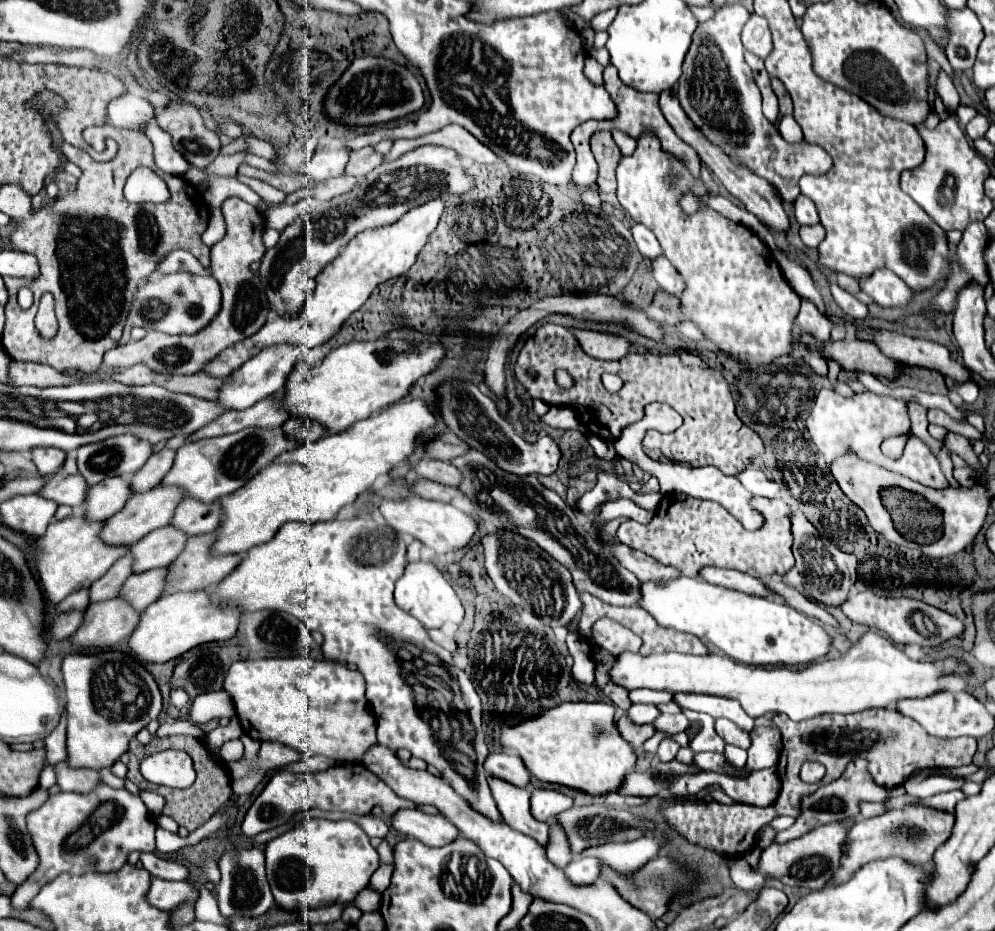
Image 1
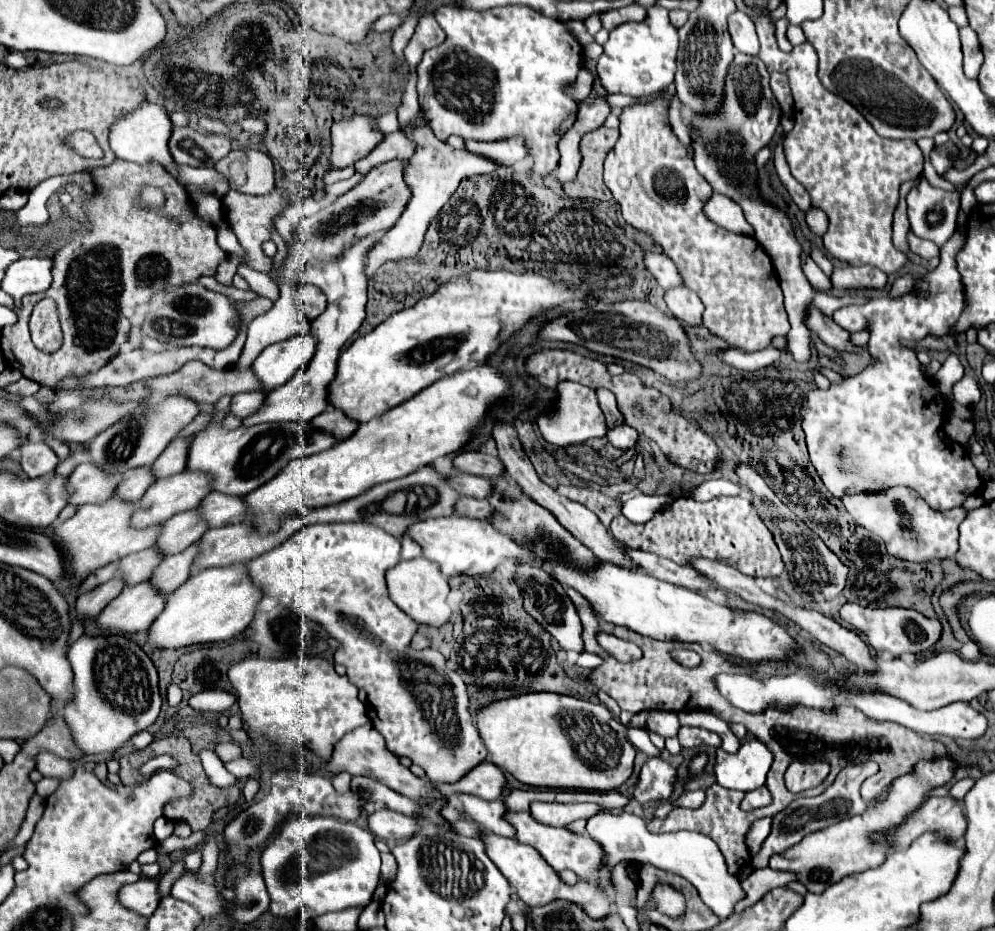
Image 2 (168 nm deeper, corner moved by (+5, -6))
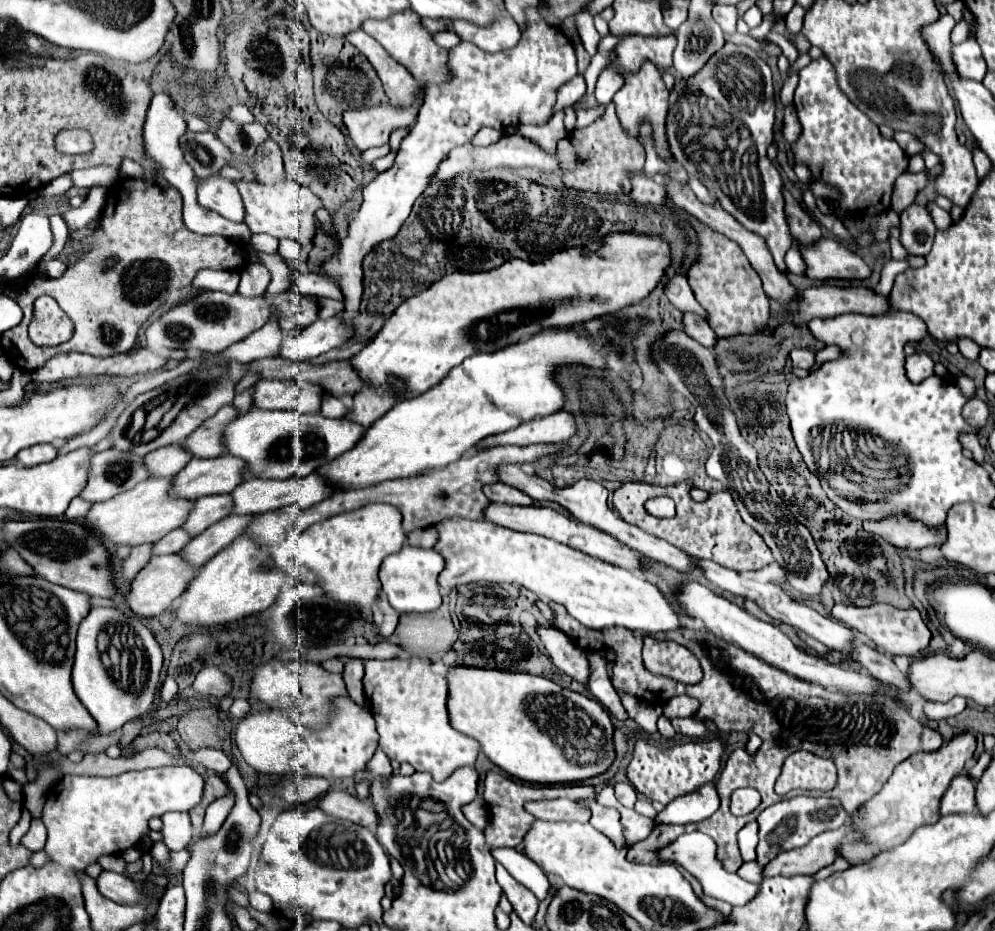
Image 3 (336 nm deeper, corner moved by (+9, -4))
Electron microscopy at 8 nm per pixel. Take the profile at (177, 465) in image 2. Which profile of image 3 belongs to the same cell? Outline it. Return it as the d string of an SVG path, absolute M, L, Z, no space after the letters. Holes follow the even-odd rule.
M234 406L220 408L212 418L204 420L180 446L192 454L192 458L216 458L222 454L220 432L228 420L236 418Z

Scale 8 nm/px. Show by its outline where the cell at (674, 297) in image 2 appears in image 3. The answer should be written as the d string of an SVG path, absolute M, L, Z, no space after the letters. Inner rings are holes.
M684 312L682 324L684 324L684 332L688 336L692 336L694 340L698 340L706 348L712 348L714 346L716 334L714 334L714 330L708 326L708 322L702 316L698 316L694 312Z

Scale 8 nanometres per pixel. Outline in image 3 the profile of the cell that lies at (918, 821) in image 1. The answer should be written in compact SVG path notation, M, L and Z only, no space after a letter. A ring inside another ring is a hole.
M958 774L948 790L942 796L940 802L940 816L946 814L976 814L976 802L974 802L974 782L968 778L968 774Z

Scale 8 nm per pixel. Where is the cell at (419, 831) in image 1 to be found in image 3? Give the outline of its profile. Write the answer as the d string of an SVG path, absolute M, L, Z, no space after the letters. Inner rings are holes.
M328 792L326 798L320 802L320 808L330 816L350 820L364 828L374 830L378 826L378 814L370 800L360 800L346 792Z

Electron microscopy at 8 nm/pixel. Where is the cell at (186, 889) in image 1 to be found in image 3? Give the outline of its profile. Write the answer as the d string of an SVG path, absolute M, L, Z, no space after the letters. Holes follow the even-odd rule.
M102 872L96 880L98 884L98 890L102 896L106 896L108 900L112 902L118 902L118 904L138 904L142 900L142 890L140 886L122 876L122 874L116 874L116 872Z

